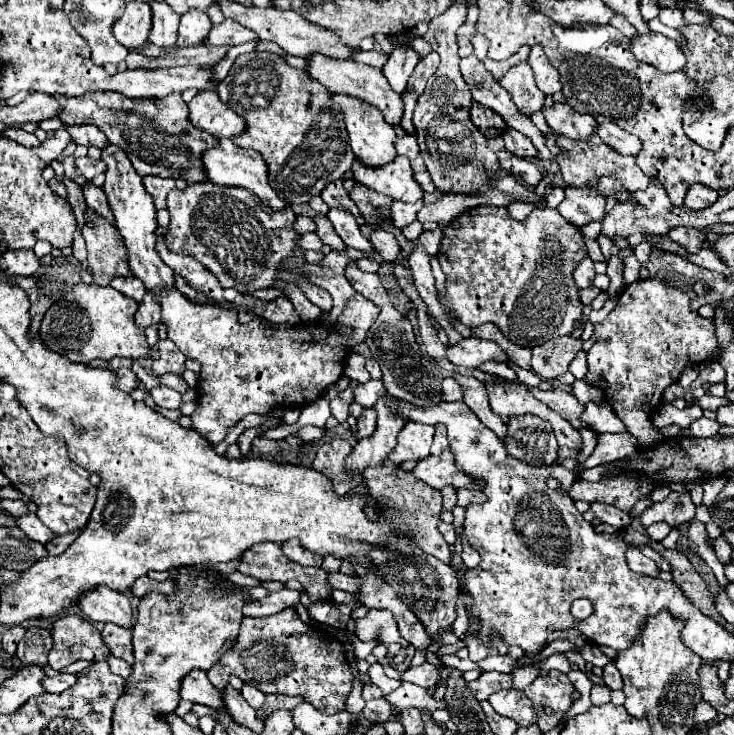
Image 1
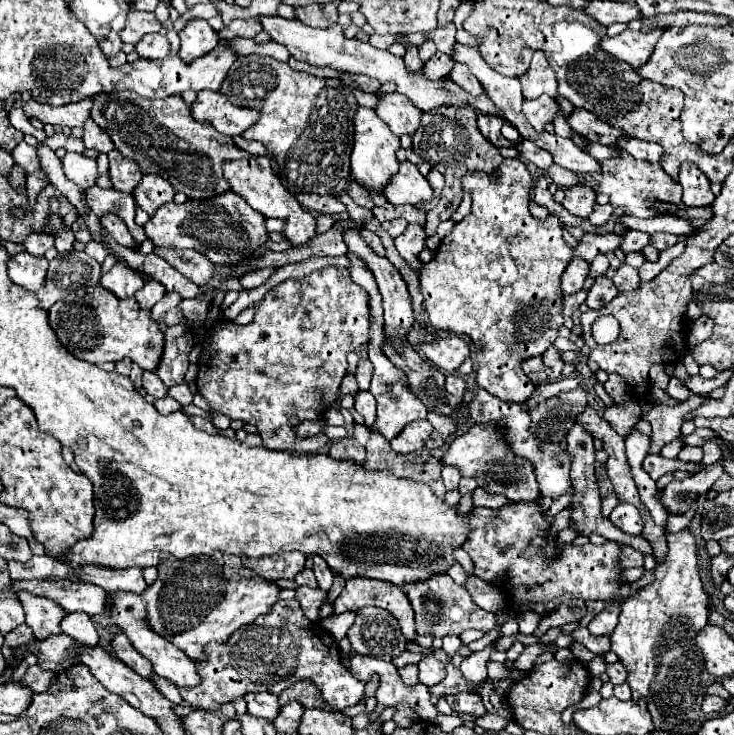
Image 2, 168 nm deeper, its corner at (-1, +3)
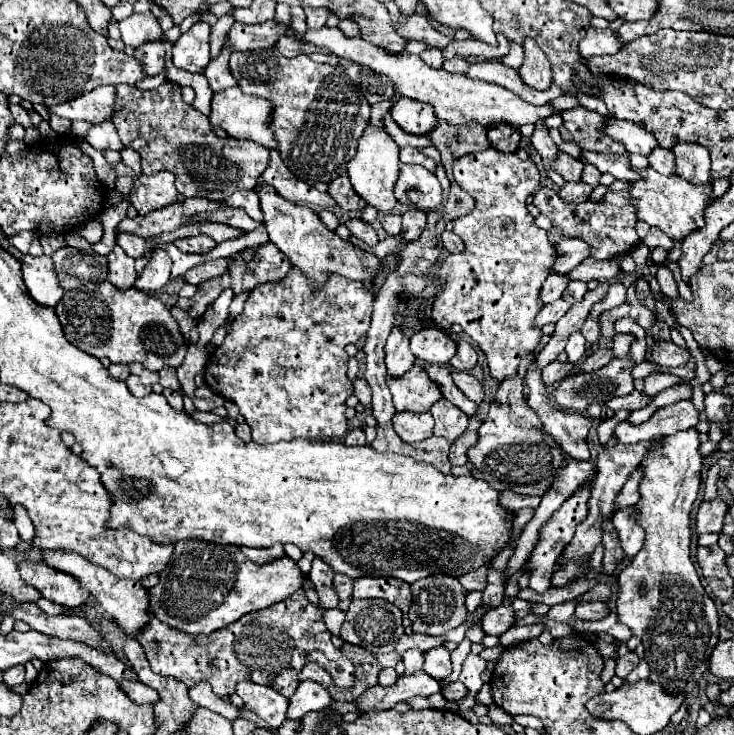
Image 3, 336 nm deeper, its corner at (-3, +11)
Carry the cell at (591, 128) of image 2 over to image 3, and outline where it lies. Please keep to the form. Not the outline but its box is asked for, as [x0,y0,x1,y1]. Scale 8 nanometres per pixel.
[607,116,659,156]

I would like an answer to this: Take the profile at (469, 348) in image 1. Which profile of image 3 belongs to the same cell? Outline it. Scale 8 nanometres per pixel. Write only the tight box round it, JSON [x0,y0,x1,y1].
[411,328,455,364]

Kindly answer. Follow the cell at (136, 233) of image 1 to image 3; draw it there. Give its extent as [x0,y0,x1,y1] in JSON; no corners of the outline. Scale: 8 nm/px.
[121,148,141,174]

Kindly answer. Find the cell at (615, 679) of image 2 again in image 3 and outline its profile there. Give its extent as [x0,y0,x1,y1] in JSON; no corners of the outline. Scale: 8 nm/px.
[617,652,639,678]

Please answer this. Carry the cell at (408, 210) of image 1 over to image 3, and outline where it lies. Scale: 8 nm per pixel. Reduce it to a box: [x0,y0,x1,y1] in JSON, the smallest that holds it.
[383,212,401,236]

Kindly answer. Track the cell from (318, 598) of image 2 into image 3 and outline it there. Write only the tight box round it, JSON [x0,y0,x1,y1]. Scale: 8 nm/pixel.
[335,574,353,600]

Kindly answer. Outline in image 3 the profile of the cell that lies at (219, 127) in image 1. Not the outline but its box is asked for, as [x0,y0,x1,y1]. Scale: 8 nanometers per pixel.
[209,86,279,150]

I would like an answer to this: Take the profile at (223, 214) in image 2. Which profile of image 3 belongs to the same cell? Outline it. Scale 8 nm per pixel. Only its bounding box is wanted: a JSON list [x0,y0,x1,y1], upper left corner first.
[117,198,223,238]

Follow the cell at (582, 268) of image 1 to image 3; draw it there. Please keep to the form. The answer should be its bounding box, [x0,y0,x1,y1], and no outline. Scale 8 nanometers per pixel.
[539,276,569,304]

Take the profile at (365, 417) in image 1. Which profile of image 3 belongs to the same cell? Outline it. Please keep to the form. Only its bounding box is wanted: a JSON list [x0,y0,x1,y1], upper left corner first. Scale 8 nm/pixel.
[353,378,371,406]

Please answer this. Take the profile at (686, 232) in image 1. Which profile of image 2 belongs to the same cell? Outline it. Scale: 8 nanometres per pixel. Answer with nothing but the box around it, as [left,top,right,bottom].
[653,232,679,250]

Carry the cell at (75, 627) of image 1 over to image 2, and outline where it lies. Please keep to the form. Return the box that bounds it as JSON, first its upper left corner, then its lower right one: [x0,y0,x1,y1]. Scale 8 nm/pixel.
[19,592,67,640]

